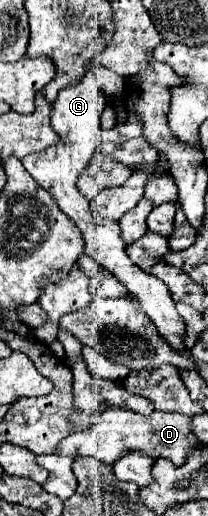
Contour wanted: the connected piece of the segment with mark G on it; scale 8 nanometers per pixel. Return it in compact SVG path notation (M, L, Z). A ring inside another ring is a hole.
M92 60L84 78L72 86L66 86L58 92L56 102L52 104L52 128L54 132L60 136L60 144L50 146L42 152L32 152L30 156L26 156L22 160L24 168L32 174L32 178L40 184L40 188L44 188L46 192L50 192L50 196L54 196L58 208L76 224L76 228L82 232L82 238L86 242L84 252L94 258L100 266L104 266L108 272L112 272L124 286L126 290L140 302L142 310L150 316L150 320L154 322L158 334L170 344L174 346L174 352L182 354L182 356L190 356L186 352L186 346L182 346L182 340L186 340L186 324L182 320L182 316L178 314L174 300L168 292L168 286L158 280L156 276L144 272L142 268L138 268L126 254L124 242L120 238L120 228L118 222L114 220L106 220L106 218L94 218L92 210L90 210L90 202L78 192L76 188L76 180L78 176L86 170L86 164L90 164L92 156L98 152L102 136L100 136L100 114L106 106L106 98L104 92L98 84L98 60Z

